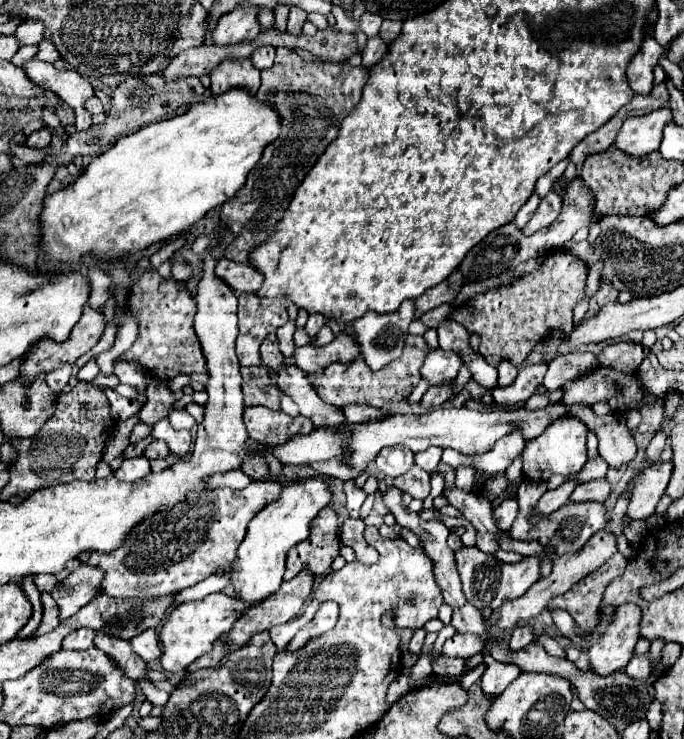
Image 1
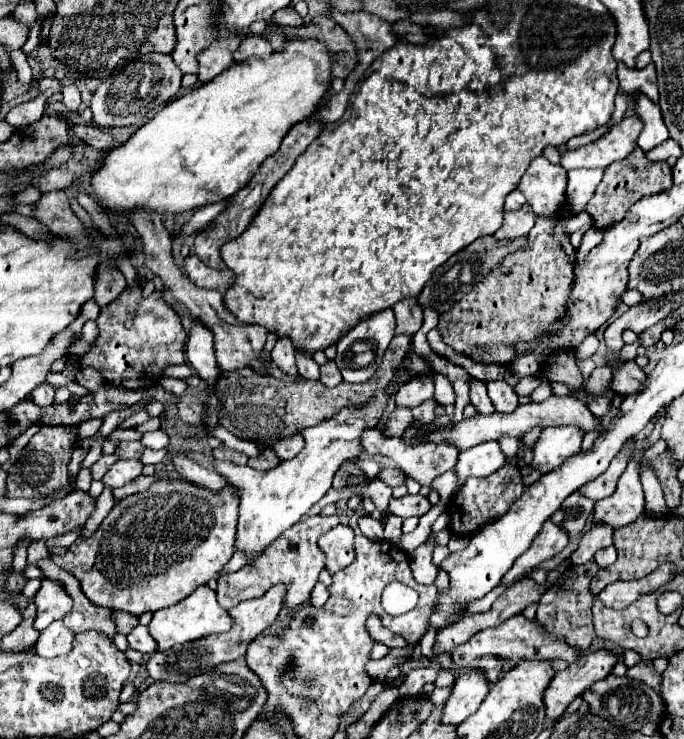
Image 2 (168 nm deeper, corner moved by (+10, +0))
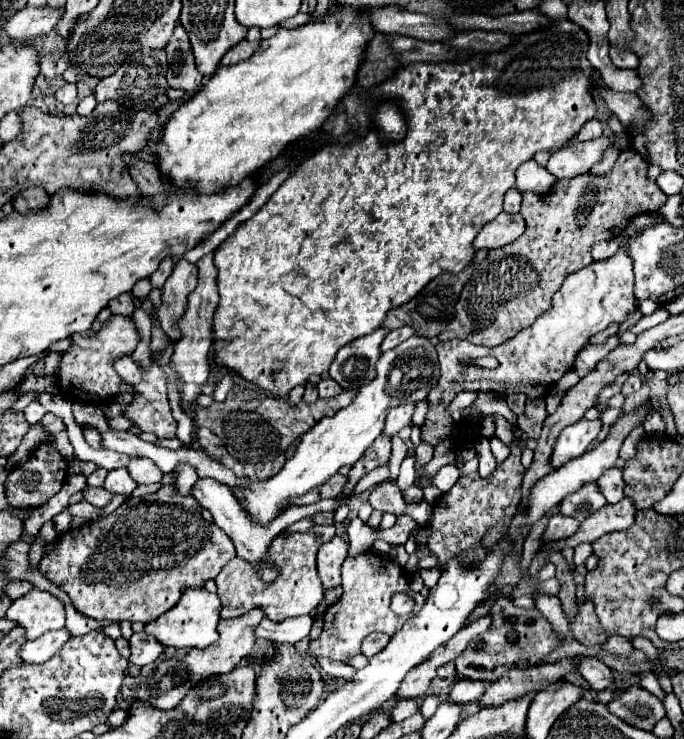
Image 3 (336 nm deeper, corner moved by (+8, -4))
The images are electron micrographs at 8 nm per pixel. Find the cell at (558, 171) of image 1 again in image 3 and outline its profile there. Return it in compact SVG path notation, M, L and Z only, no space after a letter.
M591 119L587 125L583 125L583 129L577 133L577 139L579 141L587 141L587 139L593 139L593 137L599 137L603 135L605 131L605 121L597 121L597 119Z

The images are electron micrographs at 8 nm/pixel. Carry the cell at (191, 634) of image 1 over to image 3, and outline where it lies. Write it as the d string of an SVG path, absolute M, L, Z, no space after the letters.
M191 589L183 593L179 599L179 605L175 609L169 609L153 623L145 625L145 633L153 635L163 647L207 647L219 639L219 613L221 613L221 601L217 593L209 593L207 589Z

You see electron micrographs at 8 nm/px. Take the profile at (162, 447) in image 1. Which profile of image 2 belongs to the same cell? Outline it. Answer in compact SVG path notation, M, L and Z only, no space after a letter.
M139 441L133 443L119 443L115 449L115 455L119 459L139 459L143 453L143 445Z

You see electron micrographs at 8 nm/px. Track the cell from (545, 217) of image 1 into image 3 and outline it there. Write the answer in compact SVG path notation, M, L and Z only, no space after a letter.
M499 213L475 237L475 249L503 247L503 245L515 241L517 237L521 237L525 229L527 229L527 225L525 225L525 219L521 217L521 213L515 213L515 215Z

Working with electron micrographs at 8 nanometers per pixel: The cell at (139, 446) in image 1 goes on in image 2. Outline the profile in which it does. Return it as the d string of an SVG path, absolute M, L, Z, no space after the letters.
M103 455L103 457L91 467L91 477L97 479L97 481L101 481L103 475L105 475L105 471L107 471L115 461L117 461L117 455Z

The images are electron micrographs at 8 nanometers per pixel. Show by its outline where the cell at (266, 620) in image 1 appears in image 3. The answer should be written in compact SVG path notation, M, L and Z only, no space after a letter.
M251 609L249 613L235 617L235 619L221 619L219 621L219 641L209 645L207 649L165 649L157 661L151 665L145 665L141 669L141 683L137 691L137 699L143 699L159 709L173 709L179 705L179 701L185 697L185 693L197 685L199 681L231 673L243 657L247 657L257 641L255 627L261 623L265 613L261 609Z

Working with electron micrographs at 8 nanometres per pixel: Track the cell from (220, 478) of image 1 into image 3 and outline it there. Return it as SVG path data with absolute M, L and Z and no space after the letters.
M87 487L85 489L85 501L89 501L91 505L95 505L97 509L103 509L113 497L115 497L115 493L111 493L111 491L103 489L103 487L97 487L97 489Z

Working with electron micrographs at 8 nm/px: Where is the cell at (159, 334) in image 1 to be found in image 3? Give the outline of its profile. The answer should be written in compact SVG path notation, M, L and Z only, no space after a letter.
M111 315L109 321L103 323L101 331L97 333L75 333L73 335L73 347L71 353L63 353L61 369L57 373L57 381L61 385L61 391L71 401L109 401L115 397L121 385L121 377L113 369L113 363L125 355L131 355L139 343L139 331L135 327L135 321L131 317L123 315Z

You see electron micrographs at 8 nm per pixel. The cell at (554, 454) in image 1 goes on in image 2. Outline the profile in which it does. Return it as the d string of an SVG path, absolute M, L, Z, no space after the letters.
M573 426L569 427L547 427L539 441L535 443L535 457L533 457L533 467L539 469L541 473L549 473L551 469L559 467L567 457L575 455L581 451L581 444L584 432Z

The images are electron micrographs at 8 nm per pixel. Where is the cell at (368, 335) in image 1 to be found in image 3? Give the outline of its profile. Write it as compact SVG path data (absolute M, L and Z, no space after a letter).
M381 327L339 349L329 369L331 379L335 379L343 389L357 389L375 379L375 365L381 357L381 343L387 333L389 329Z

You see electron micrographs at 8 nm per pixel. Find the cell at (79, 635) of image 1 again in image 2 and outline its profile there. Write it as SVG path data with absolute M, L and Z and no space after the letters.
M55 621L41 631L35 651L39 657L59 657L69 653L71 643L73 643L73 633L63 625L63 621Z

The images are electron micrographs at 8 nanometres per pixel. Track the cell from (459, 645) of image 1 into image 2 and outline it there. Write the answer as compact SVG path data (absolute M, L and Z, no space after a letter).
M513 615L509 621L501 623L499 627L493 629L485 629L477 635L471 637L469 643L461 645L455 649L453 653L453 661L457 663L457 667L467 667L471 661L483 657L483 655L493 655L499 659L507 659L513 661L515 665L519 661L543 661L543 659L563 659L567 663L579 661L581 651L573 649L571 645L565 645L565 641L561 641L561 637L553 637L553 633L545 633L545 629L541 629L541 625L537 621L529 621L525 615Z

